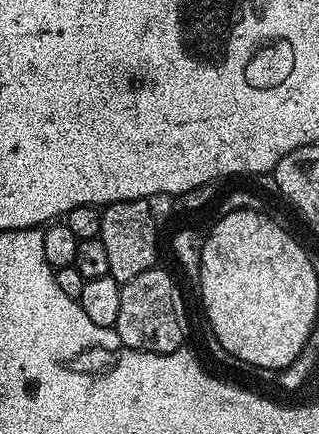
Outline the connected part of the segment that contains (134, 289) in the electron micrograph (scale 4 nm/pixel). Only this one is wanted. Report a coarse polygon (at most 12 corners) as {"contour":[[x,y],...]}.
{"contour":[[153,266],[122,284],[113,329],[126,347],[184,346],[183,295]]}

